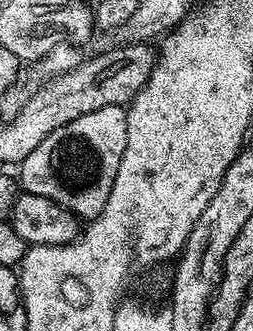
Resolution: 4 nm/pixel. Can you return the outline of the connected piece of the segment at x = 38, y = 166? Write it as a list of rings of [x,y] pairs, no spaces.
[[[122,105],[100,107],[98,111],[89,111],[89,115],[81,115],[81,119],[73,119],[73,123],[65,123],[65,127],[57,127],[57,131],[41,139],[41,144],[18,166],[17,181],[22,192],[41,195],[41,199],[49,199],[65,207],[77,219],[99,217],[109,199],[109,191],[113,191],[113,179],[117,179],[121,155],[125,155],[126,130],[127,110]]]

